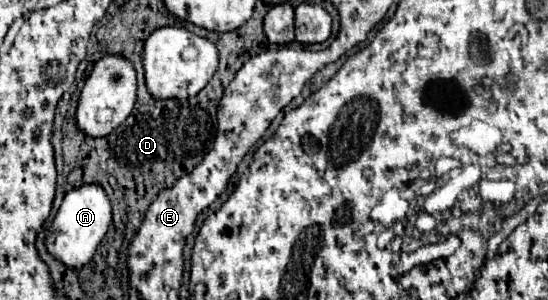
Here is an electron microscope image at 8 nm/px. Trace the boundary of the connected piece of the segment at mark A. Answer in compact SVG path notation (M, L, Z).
M83 184L65 194L63 204L51 224L51 232L47 238L47 250L57 260L61 260L65 266L81 268L93 258L111 222L113 222L113 208L111 208L111 200L107 192L99 184Z

